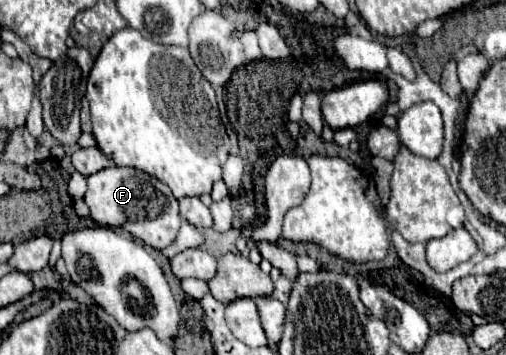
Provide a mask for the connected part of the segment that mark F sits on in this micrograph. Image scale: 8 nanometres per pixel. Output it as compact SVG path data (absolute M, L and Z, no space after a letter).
M107 167L107 169L99 171L97 175L89 175L87 185L89 185L89 189L85 193L85 203L89 205L89 211L91 211L91 217L95 223L105 225L105 227L123 227L133 237L141 239L143 243L151 245L157 251L169 247L175 241L175 237L179 233L179 225L181 225L179 205L177 205L177 199L173 197L173 193L169 191L169 187L165 183L161 183L159 179L155 179L143 171L137 171L137 169L129 169L129 167Z

